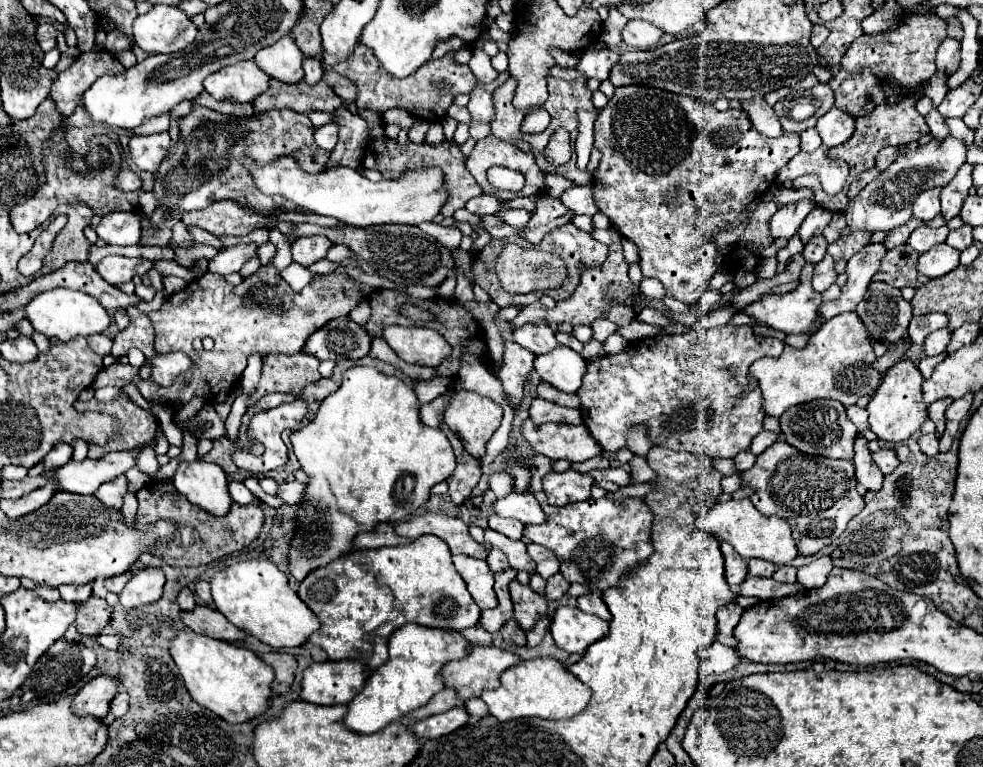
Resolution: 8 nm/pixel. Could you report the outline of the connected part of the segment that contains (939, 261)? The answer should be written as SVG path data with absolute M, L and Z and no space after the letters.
M939 244L933 246L929 252L919 256L917 270L929 278L939 278L945 276L947 272L955 270L959 266L959 250L951 248L949 244Z

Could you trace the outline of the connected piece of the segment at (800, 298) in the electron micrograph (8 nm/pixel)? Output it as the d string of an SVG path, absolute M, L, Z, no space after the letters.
M806 263L800 275L799 286L787 294L767 294L761 300L745 306L745 314L749 314L757 324L771 326L773 330L779 330L783 334L815 334L821 326L821 294L813 290L811 279L814 265Z

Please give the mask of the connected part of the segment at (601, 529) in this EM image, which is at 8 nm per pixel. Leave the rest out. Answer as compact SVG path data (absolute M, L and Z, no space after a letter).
M587 498L567 506L543 506L549 520L537 526L525 526L523 536L549 548L561 562L561 574L569 584L583 584L591 592L615 588L629 570L653 554L651 522L653 512L643 498Z

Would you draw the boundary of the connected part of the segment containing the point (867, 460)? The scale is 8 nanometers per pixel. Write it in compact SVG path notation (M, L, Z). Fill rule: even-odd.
M857 434L855 438L855 476L857 482L865 488L865 490L879 490L881 482L883 482L883 474L879 474L879 466L875 466L875 462L871 462L871 452L867 448L867 438L863 434Z

